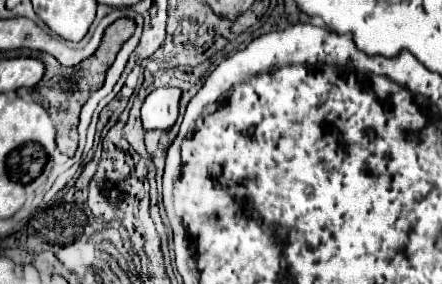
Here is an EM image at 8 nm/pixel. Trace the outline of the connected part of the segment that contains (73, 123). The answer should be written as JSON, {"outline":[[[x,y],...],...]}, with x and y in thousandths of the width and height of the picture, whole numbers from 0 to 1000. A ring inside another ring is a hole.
{"outline":[[[115,370],[115,412],[129,433],[129,518],[138,539],[152,553],[165,553],[174,532],[174,433],[179,433],[179,398],[156,391],[156,398],[129,398],[129,370]]]}

